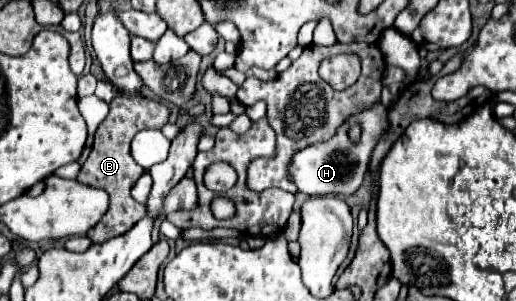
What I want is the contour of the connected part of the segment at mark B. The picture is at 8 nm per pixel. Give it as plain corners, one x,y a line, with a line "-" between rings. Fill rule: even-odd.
118,94
112,98
110,112
104,118
104,122
98,126
92,152
78,174
80,184
102,188
110,196
110,208
106,210
102,220
90,232
86,232
86,236
92,240
92,244
100,244
114,236
126,234
126,230
130,230
130,226
134,226
134,222
138,222
138,218
142,218
142,214
146,214
146,206
136,202
130,196
132,186
144,174
142,166
138,166
130,154
130,142
140,130
162,128
166,122
168,122
168,106
164,106
156,100
148,100
142,96
134,98
134,96
124,96
124,94

